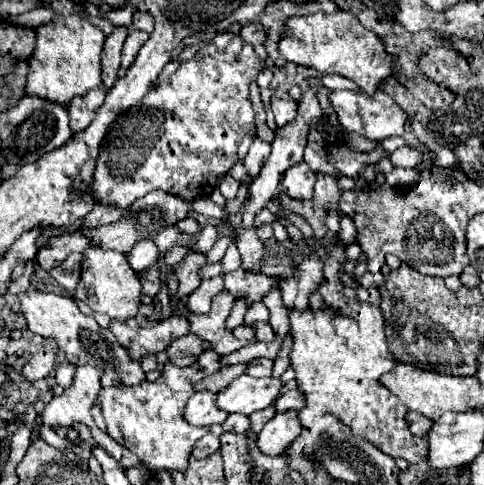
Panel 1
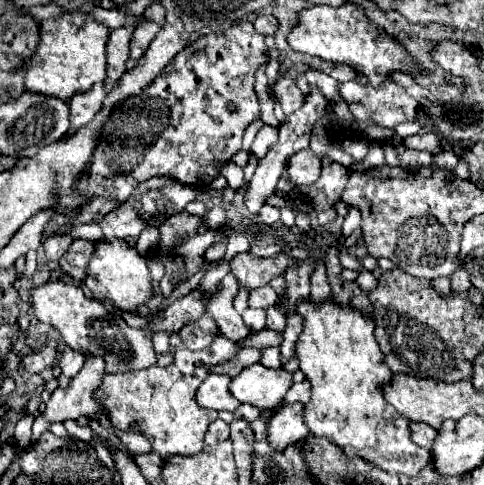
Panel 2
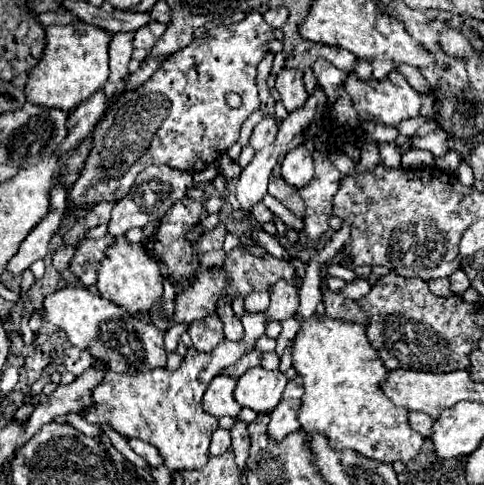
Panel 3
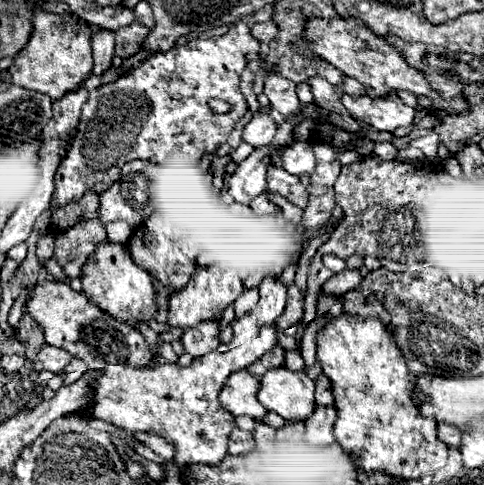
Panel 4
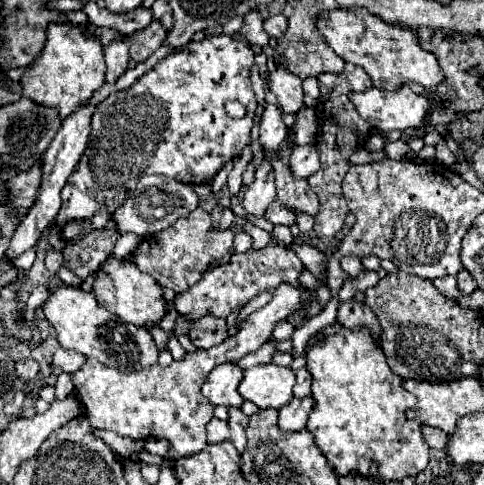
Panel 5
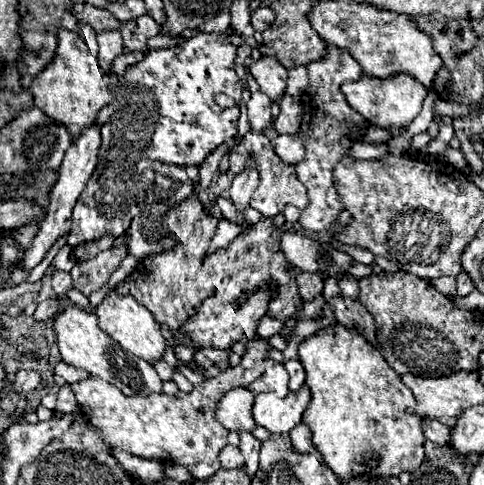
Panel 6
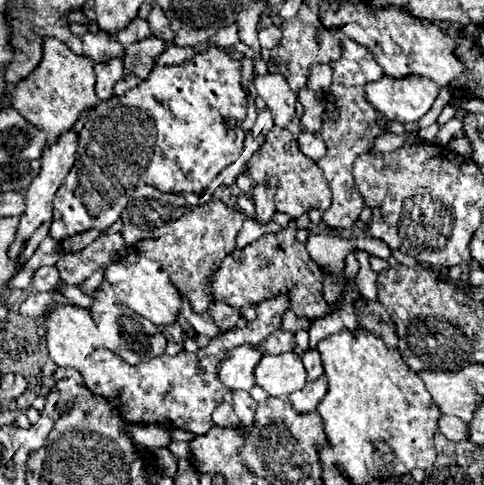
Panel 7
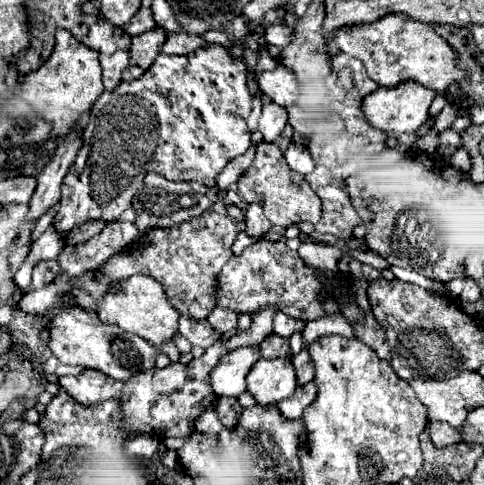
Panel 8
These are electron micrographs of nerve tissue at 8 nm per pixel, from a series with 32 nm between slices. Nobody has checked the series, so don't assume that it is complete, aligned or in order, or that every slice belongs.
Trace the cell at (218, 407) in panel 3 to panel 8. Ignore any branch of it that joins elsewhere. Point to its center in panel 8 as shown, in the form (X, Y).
(228, 376)

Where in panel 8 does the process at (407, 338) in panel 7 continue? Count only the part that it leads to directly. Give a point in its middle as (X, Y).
(430, 340)

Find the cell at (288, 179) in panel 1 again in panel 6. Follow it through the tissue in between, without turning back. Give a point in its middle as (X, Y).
(290, 148)

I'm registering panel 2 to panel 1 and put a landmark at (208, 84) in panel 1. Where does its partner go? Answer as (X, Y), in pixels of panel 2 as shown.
(218, 74)

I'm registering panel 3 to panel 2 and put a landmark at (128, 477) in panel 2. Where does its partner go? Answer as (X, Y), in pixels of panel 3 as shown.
(132, 482)

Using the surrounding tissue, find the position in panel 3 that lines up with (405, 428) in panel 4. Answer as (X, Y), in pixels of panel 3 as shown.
(378, 417)

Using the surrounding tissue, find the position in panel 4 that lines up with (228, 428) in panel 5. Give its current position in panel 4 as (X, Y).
(253, 439)

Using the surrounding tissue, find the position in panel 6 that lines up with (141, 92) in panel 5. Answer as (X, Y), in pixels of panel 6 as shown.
(133, 80)

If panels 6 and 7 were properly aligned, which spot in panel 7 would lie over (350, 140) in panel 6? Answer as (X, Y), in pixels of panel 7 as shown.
(368, 135)

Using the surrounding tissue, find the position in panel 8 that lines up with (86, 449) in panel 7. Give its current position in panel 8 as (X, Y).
(77, 465)

